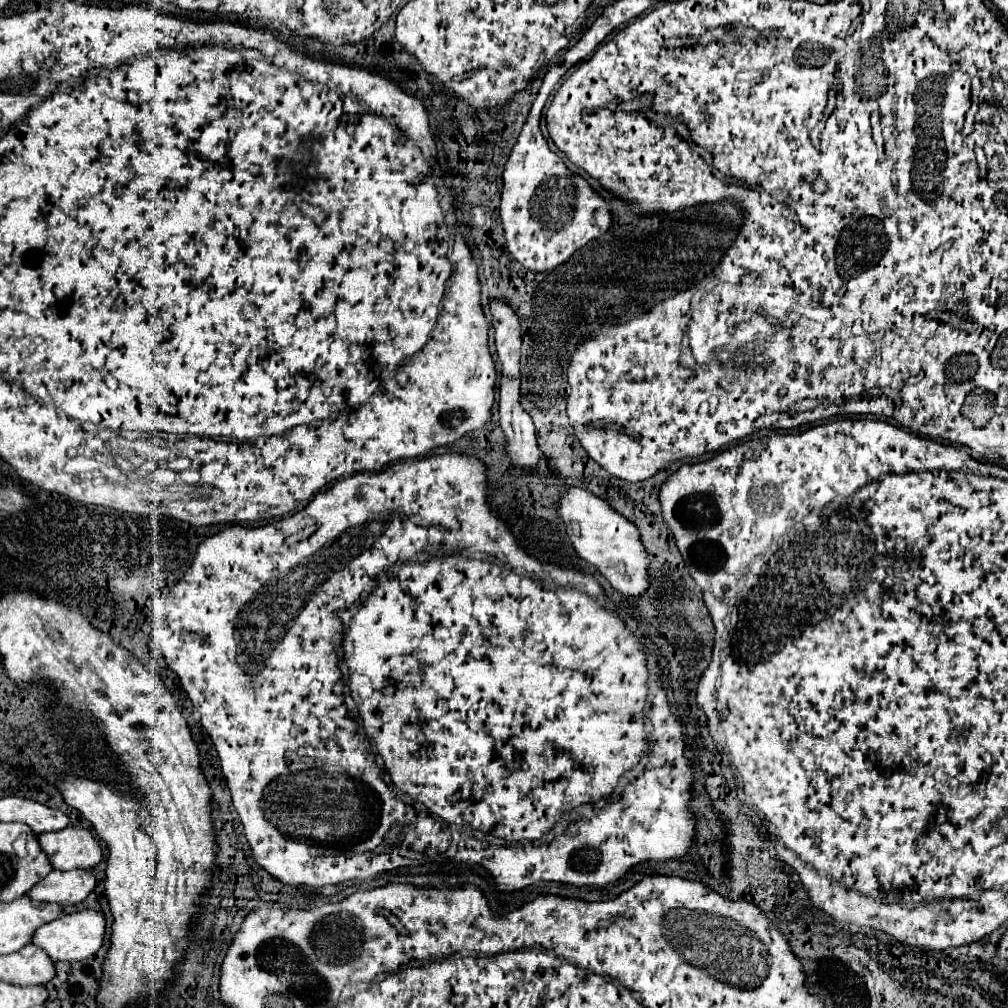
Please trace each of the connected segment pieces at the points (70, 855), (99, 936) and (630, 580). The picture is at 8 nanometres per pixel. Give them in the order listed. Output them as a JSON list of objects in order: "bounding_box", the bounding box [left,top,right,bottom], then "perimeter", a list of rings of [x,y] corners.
[{"bounding_box":[38,826,102,870],"perimeter":[[[66,826],[58,832],[46,832],[38,836],[40,848],[46,852],[52,868],[56,870],[90,870],[102,860],[100,844],[94,840],[90,830]]]},{"bounding_box":[32,910,104,962],"perimeter":[[[80,910],[74,914],[62,914],[60,918],[40,926],[34,936],[32,944],[42,948],[54,962],[66,960],[66,962],[78,962],[88,956],[92,956],[104,940],[104,916],[94,910]]]},{"bounding_box":[558,488,648,596],"perimeter":[[[568,488],[558,496],[558,516],[566,524],[566,534],[578,556],[594,566],[614,590],[624,596],[640,596],[648,588],[648,558],[640,542],[638,528],[608,506],[602,498],[584,488]]]}]

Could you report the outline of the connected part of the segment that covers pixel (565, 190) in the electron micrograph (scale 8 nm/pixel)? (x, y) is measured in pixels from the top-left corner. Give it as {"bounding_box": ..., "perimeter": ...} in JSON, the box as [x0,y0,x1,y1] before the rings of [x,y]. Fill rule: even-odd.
{"bounding_box":[500,64,612,272],"perimeter":[[[560,64],[551,67],[546,72],[538,96],[532,104],[530,116],[526,120],[526,126],[522,128],[522,134],[520,134],[516,146],[512,148],[512,154],[506,162],[504,176],[502,176],[504,178],[504,190],[502,190],[502,202],[500,202],[500,218],[502,218],[502,224],[504,224],[506,244],[508,244],[510,254],[524,268],[534,270],[534,272],[544,272],[544,270],[552,270],[552,268],[560,266],[576,250],[586,246],[590,240],[606,234],[612,226],[612,210],[608,208],[608,200],[604,196],[600,196],[586,182],[586,178],[568,170],[562,156],[558,156],[556,152],[550,150],[550,146],[548,146],[548,142],[546,142],[546,138],[542,136],[542,130],[540,130],[540,114],[542,114],[542,108],[546,104],[546,98],[551,95],[553,84],[560,82],[566,71],[567,69]]]}

